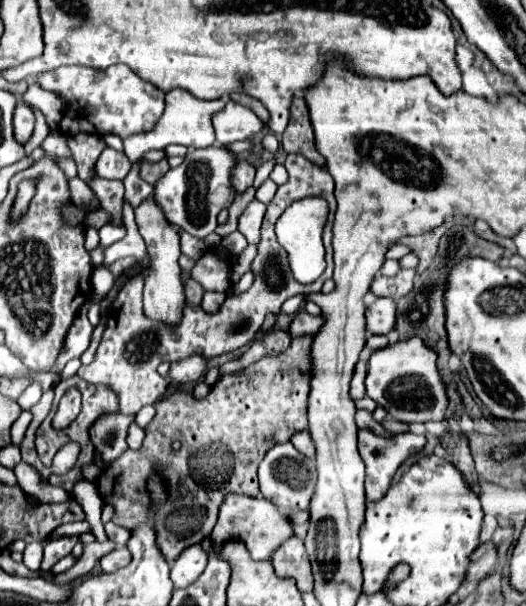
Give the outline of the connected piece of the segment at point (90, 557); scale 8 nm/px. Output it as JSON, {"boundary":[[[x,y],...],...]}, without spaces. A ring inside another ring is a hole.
{"boundary":[[[112,540],[94,542],[94,544],[84,544],[84,552],[82,552],[78,564],[74,566],[74,570],[76,570],[76,580],[80,580],[80,576],[84,576],[84,574],[90,574],[92,568],[94,568],[94,564],[96,564],[104,554],[108,554],[110,548],[112,548],[112,550],[116,548],[116,544],[114,544]]]}

